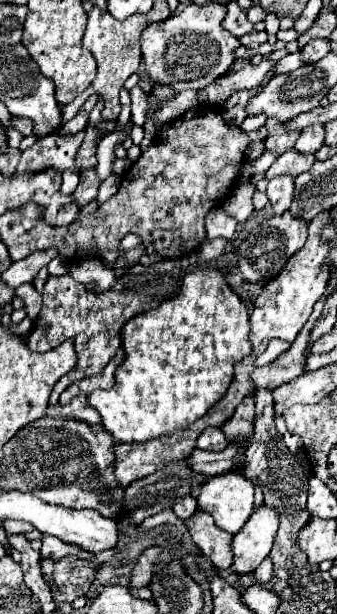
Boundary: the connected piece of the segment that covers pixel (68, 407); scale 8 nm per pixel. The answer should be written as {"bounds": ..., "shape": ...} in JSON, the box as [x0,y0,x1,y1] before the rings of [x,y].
{"bounds":[46,395,100,425],"shape":[[[86,395],[74,397],[66,405],[60,405],[60,403],[58,405],[50,405],[48,411],[46,411],[46,415],[48,417],[62,417],[62,419],[74,417],[74,419],[80,419],[80,421],[86,421],[86,423],[94,423],[94,425],[100,423],[100,415],[88,405]]]}

